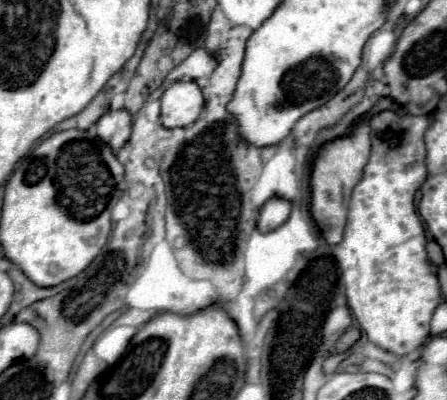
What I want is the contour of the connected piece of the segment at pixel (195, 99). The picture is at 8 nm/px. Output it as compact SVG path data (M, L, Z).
M179 80L171 84L161 96L161 124L165 128L179 128L193 124L203 108L203 94L197 82Z

